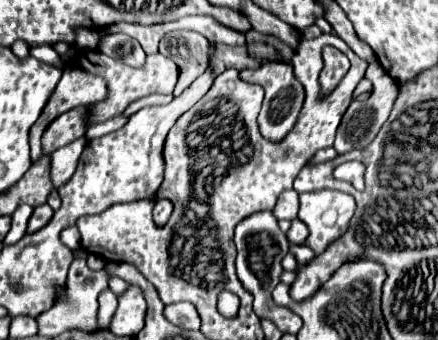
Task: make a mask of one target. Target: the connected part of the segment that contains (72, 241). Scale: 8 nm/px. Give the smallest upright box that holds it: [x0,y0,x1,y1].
[61,226,81,250]

